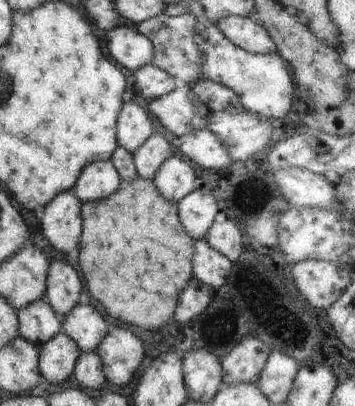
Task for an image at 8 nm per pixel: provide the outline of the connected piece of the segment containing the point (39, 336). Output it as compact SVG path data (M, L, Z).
M45 298L29 304L16 314L19 320L18 335L37 348L62 331L61 318Z

